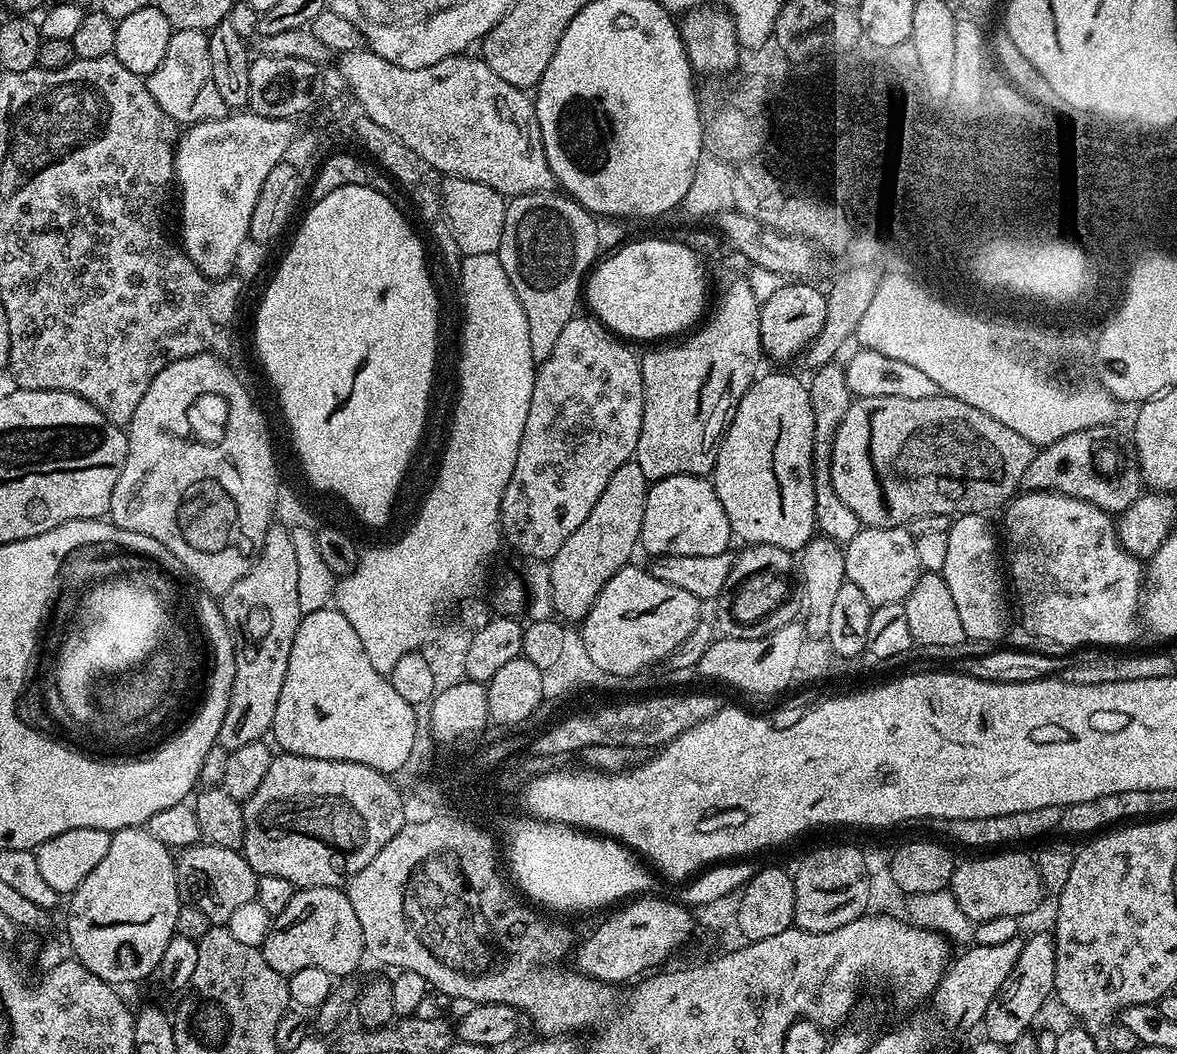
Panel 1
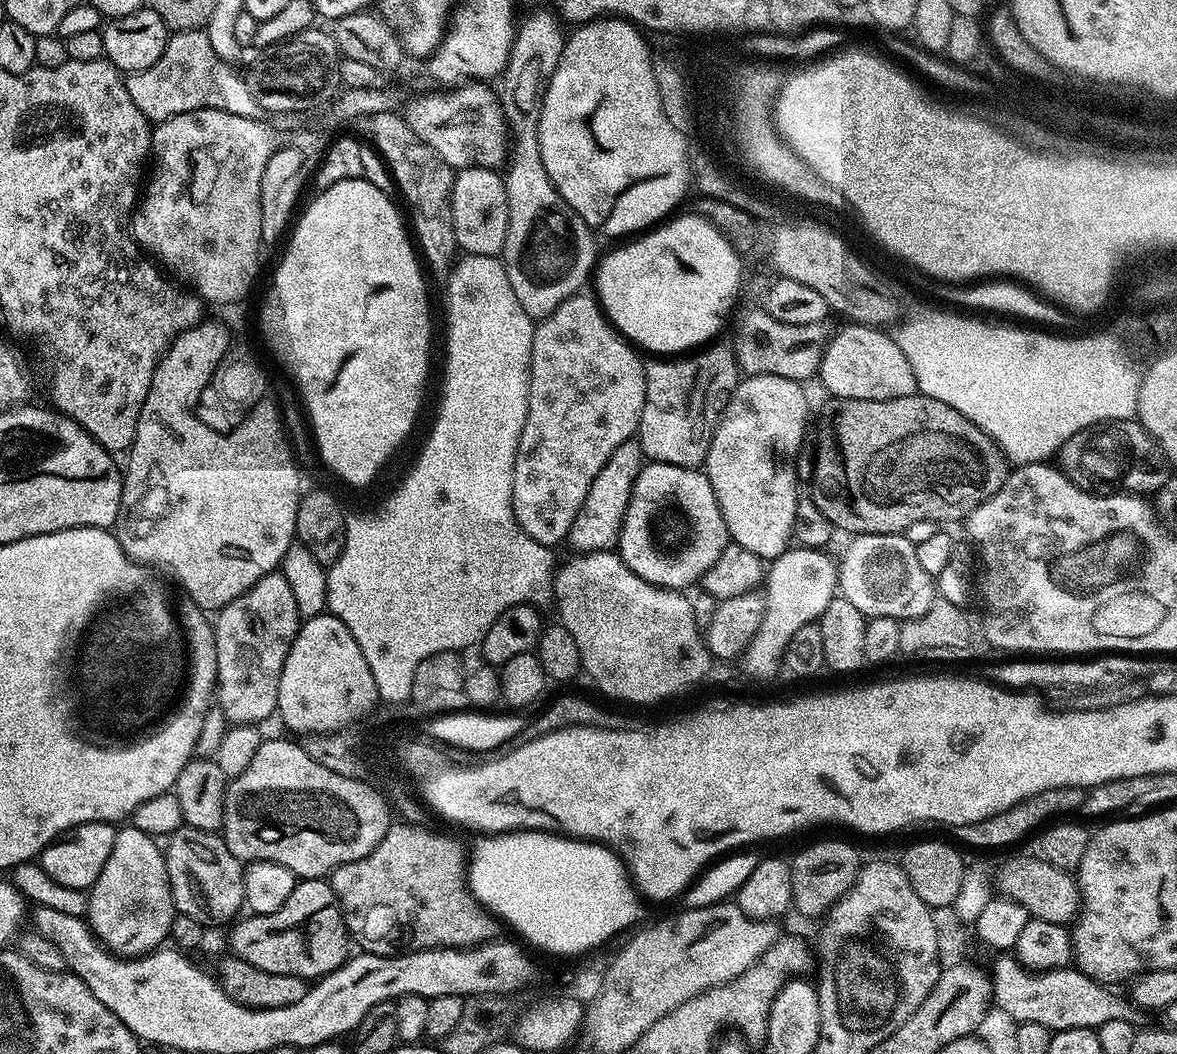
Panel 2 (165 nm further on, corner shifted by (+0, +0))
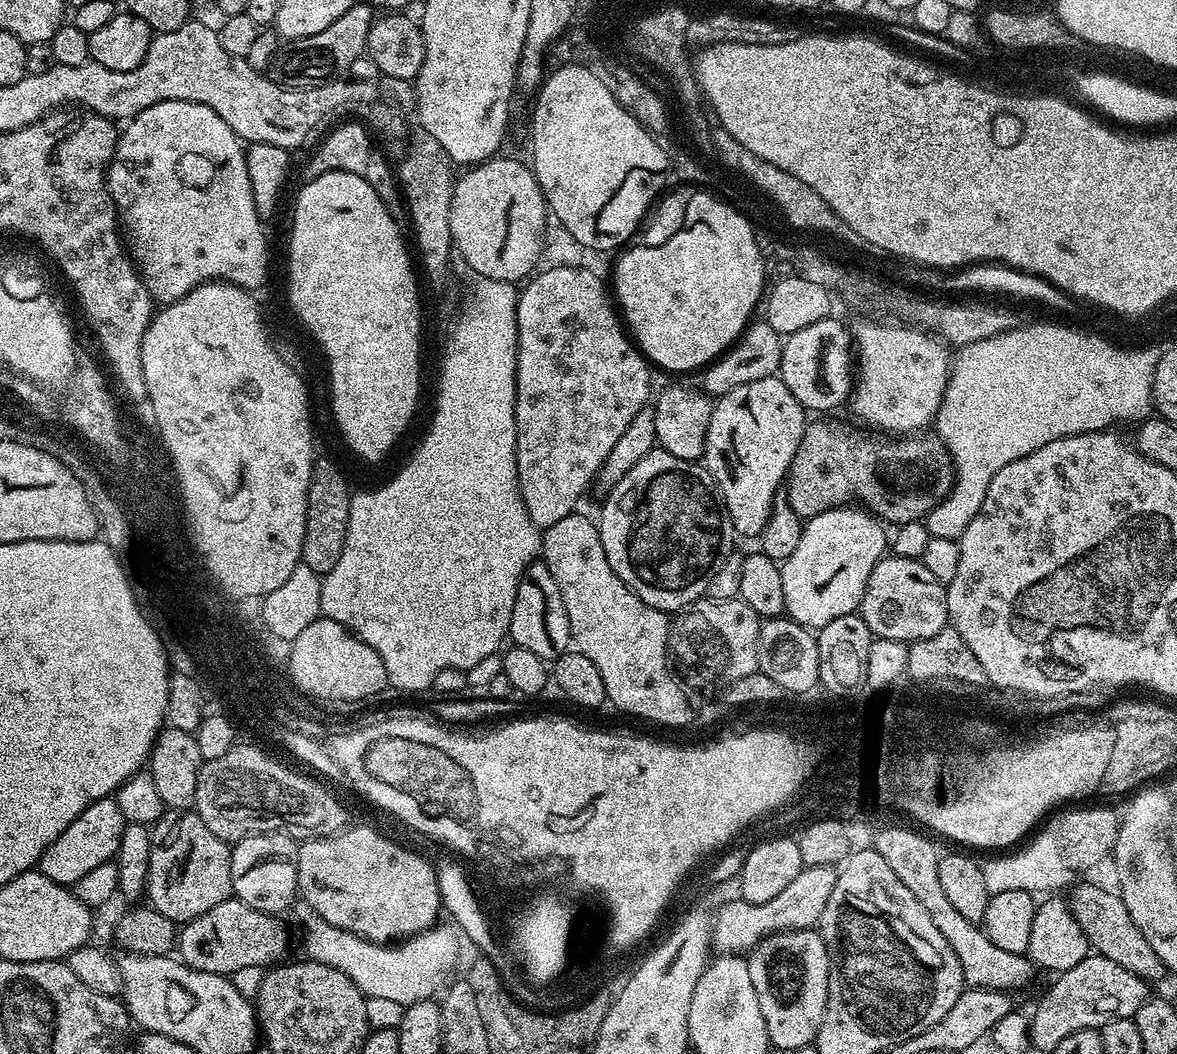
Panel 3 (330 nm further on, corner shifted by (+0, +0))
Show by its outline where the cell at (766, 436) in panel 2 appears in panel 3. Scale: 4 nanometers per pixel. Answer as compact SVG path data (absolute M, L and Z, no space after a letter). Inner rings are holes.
M776 374L740 385L713 403L702 463L720 492L720 498L730 514L732 531L737 537L759 537L766 526L774 494L785 483L788 467L798 450L798 442L802 442L805 423L806 409L798 402L798 398L794 398L794 394L790 394L788 387Z

